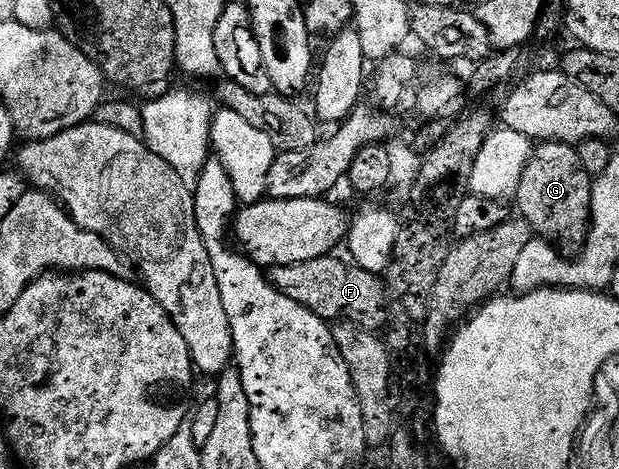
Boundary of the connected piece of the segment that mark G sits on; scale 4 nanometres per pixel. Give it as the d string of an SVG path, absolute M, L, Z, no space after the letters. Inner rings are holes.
M540 141L536 152L527 156L522 181L518 185L514 202L519 214L532 227L539 238L558 244L564 253L576 253L588 240L592 221L593 176L582 169L579 150L570 143Z

